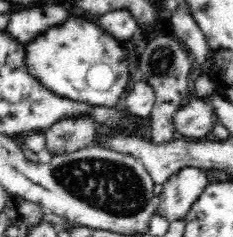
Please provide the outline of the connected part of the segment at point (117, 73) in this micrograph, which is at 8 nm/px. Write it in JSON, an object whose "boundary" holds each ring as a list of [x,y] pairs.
{"boundary":[[[69,16],[63,23],[51,26],[47,31],[38,35],[33,41],[26,44],[25,63],[26,68],[35,79],[48,91],[60,97],[77,100],[91,104],[92,106],[103,106],[115,108],[121,101],[129,83],[129,72],[127,70],[129,60],[123,53],[121,43],[111,34],[104,31],[96,20]]]}

